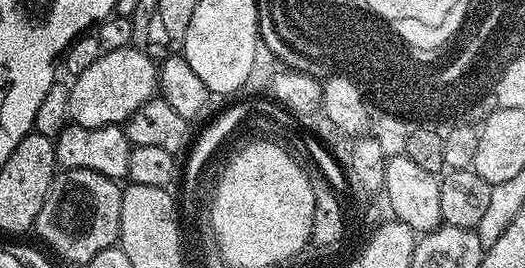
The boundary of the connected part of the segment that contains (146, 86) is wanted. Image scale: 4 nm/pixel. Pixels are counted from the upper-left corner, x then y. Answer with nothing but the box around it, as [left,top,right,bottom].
[69,47,157,129]

